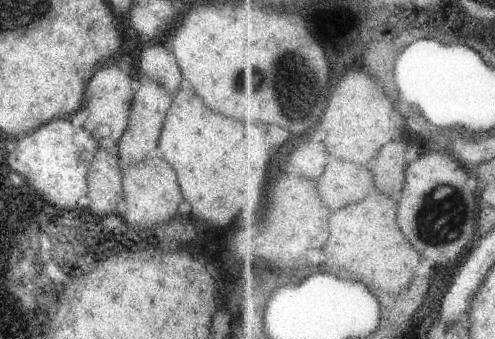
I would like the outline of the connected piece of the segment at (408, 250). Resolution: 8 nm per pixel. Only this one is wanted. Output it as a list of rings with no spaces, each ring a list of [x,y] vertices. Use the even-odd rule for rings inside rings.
[[[372,194],[360,204],[352,204],[338,210],[332,216],[332,240],[326,248],[328,264],[352,272],[350,276],[362,282],[374,282],[372,286],[384,288],[394,294],[404,294],[416,278],[416,266],[422,262],[422,254],[406,240],[398,226],[398,202],[386,194]]]

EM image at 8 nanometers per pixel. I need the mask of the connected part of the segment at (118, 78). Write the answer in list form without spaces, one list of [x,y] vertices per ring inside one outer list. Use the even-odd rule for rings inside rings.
[[[111,65],[97,69],[86,83],[84,104],[86,104],[88,118],[84,122],[84,128],[92,132],[92,136],[96,136],[96,142],[102,148],[112,148],[128,128],[132,96],[134,96],[133,77],[134,75],[124,73],[118,66]]]

